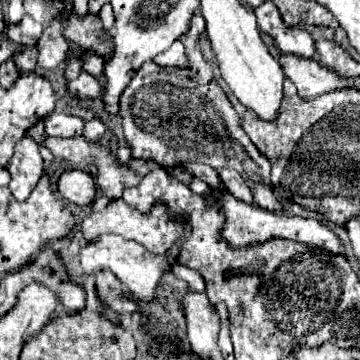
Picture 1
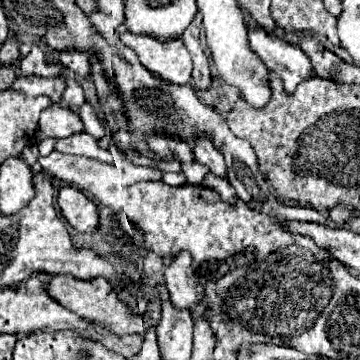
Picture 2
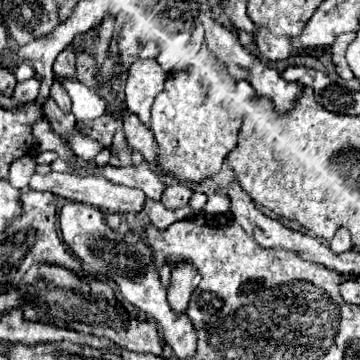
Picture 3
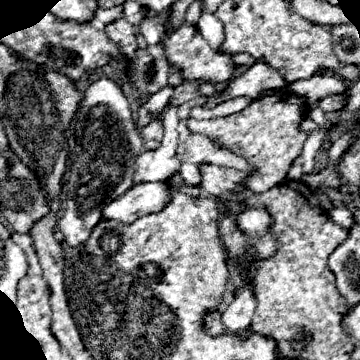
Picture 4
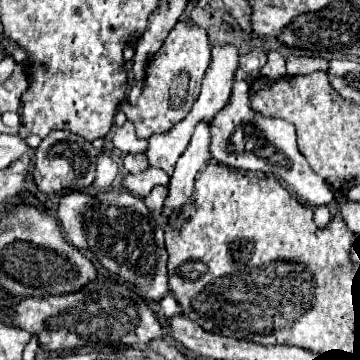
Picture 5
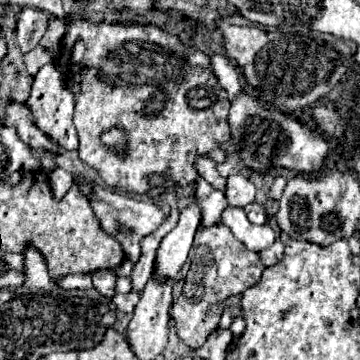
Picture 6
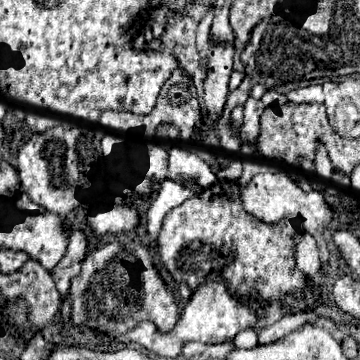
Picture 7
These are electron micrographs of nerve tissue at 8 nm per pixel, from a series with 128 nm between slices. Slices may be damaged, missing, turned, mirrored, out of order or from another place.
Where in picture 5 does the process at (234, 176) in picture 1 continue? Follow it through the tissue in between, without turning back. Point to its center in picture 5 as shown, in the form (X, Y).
(186, 54)

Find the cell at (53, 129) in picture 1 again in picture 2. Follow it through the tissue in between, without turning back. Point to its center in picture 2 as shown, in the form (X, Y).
(81, 144)

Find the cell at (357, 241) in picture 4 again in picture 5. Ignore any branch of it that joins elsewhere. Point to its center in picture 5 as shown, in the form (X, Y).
(356, 82)

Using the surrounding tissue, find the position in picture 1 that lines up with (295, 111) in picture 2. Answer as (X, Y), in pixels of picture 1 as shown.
(300, 112)

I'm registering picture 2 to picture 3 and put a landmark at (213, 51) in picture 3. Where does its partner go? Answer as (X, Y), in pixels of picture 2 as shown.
(214, 21)

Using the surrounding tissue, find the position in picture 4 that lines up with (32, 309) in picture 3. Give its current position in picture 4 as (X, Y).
(11, 103)

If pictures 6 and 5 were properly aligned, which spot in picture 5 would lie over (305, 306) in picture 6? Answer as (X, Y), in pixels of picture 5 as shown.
(68, 73)

